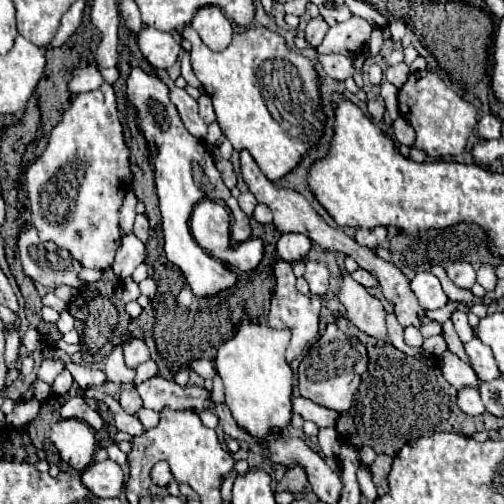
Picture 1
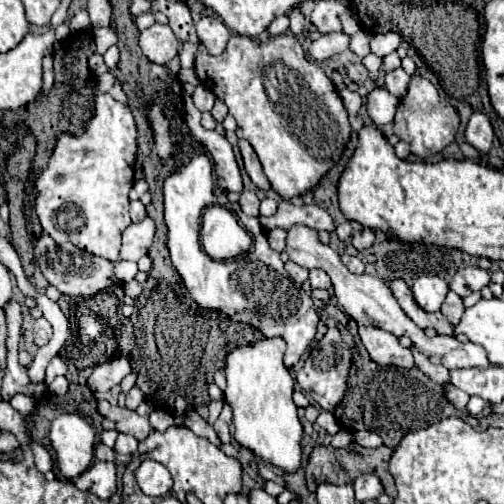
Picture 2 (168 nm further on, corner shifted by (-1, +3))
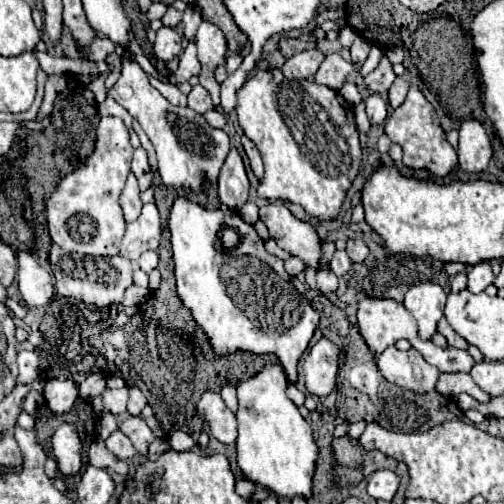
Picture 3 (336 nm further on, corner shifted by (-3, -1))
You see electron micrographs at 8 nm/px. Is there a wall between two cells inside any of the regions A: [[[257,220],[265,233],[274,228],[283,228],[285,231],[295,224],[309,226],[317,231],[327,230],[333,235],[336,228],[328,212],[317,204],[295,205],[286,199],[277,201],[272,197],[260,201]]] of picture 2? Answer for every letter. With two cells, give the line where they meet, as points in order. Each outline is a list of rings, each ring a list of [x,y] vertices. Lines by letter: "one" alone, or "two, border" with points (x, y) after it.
A: two, border (279, 201), (273, 215), (259, 216)

